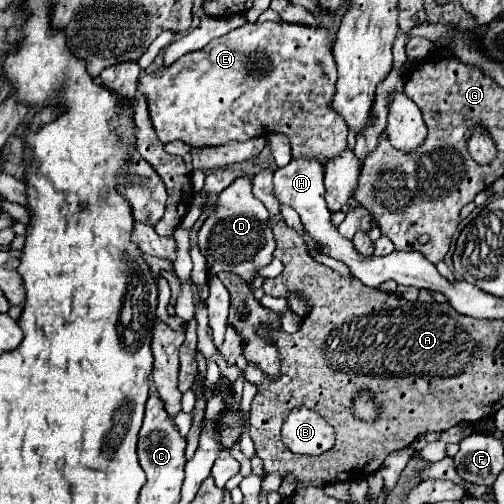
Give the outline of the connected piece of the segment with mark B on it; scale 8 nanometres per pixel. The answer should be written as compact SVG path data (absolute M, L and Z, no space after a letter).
M300 405L286 415L282 425L282 441L294 453L320 455L334 445L336 435L324 417Z

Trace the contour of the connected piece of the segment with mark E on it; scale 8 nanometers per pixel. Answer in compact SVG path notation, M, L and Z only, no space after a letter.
M266 21L246 23L212 39L204 49L182 55L174 65L142 75L138 93L146 97L154 131L164 145L182 141L192 147L208 147L228 141L248 141L268 133L284 133L290 139L292 157L308 155L326 163L332 155L344 151L348 135L344 119L332 109L336 79L336 63L326 29Z

